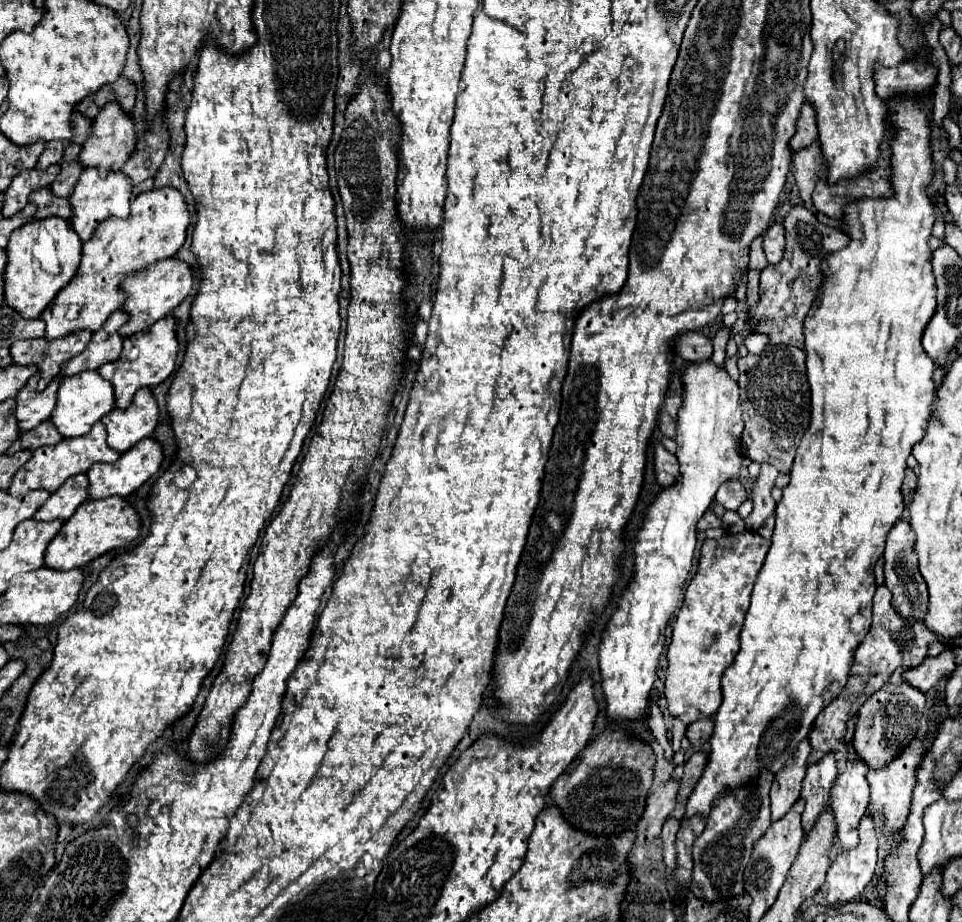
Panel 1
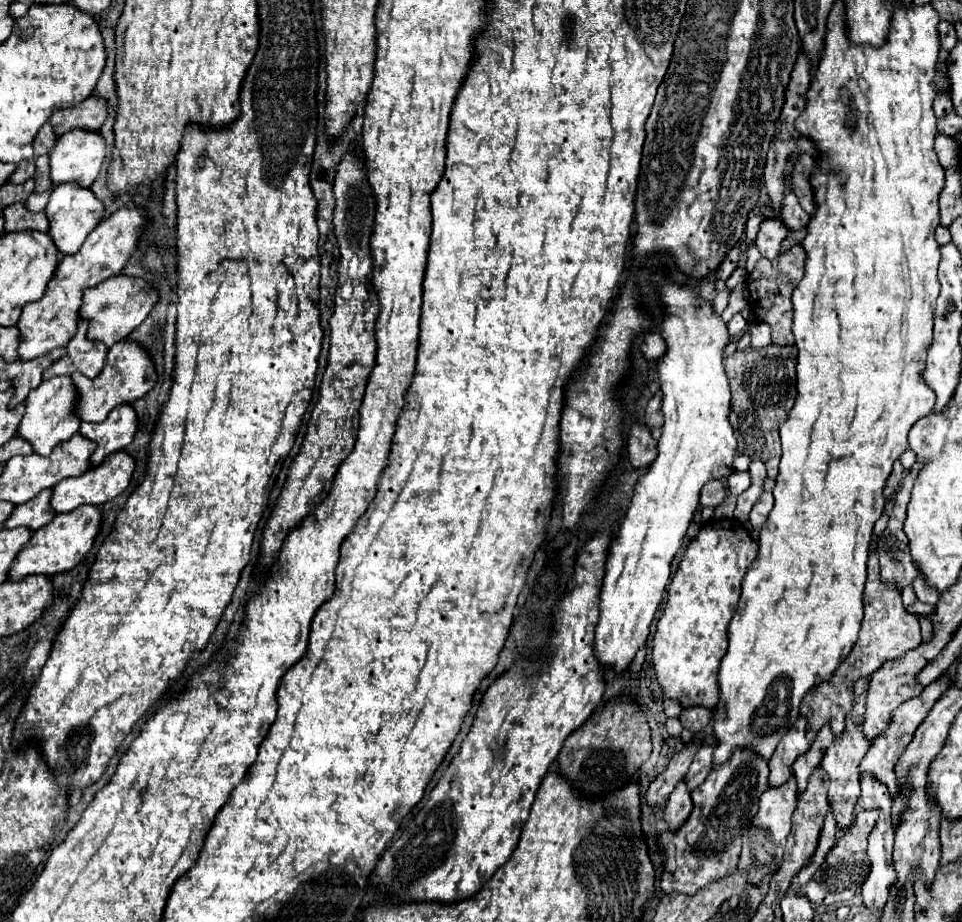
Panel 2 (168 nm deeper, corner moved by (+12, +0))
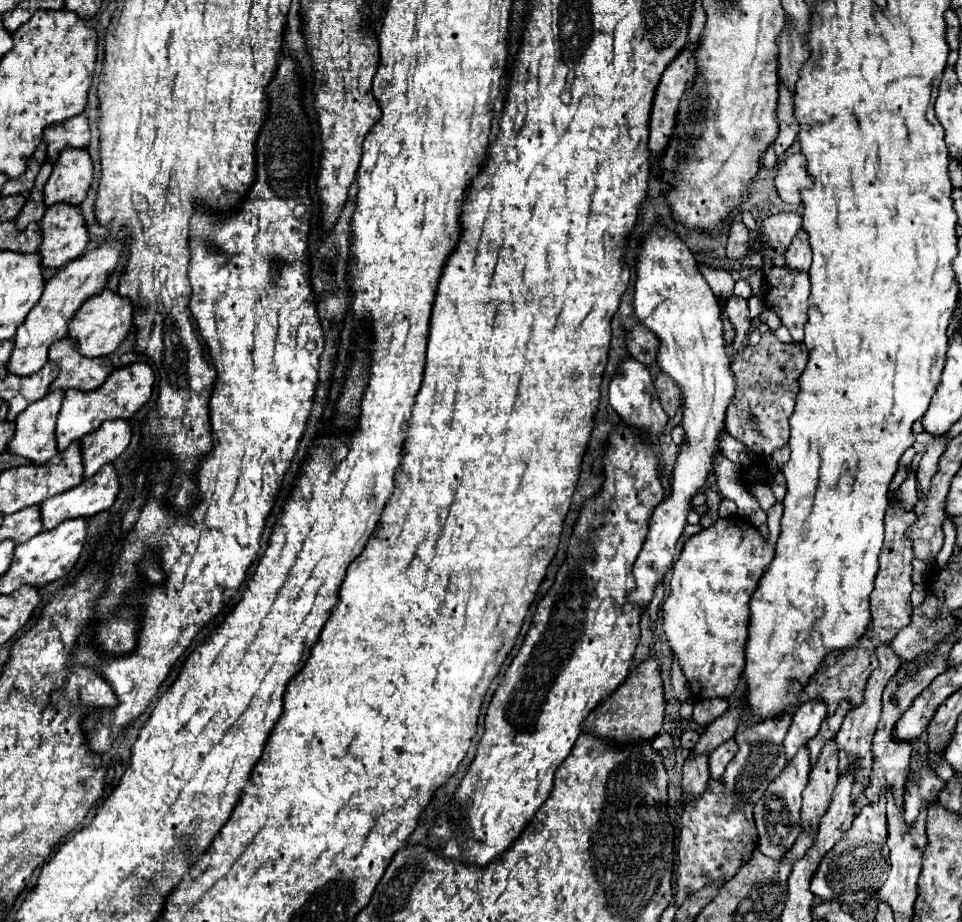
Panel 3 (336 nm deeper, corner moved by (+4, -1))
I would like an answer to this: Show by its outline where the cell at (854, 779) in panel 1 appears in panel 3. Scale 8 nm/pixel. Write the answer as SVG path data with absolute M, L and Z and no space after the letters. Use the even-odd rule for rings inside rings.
M890 642L878 646L878 660L880 660L880 666L868 678L868 686L866 686L866 692L864 692L864 702L860 706L852 708L846 714L846 718L842 722L842 728L836 734L836 744L838 744L838 752L840 752L840 772L846 772L848 766L854 762L858 766L856 780L862 782L864 786L866 786L866 768L864 766L872 766L872 736L876 732L876 724L878 724L880 712L882 712L882 690L884 690L884 684L900 668L900 658L896 658Z

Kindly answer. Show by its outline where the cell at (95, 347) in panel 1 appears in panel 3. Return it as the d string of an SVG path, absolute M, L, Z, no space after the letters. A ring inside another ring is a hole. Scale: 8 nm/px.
M68 338L52 344L48 350L48 360L60 368L52 390L76 388L80 392L92 392L100 388L104 380L114 372L114 366L108 358L86 358Z

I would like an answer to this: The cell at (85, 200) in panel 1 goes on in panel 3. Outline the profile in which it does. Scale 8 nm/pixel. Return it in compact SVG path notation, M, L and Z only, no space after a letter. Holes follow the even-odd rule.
M50 206L38 226L42 234L38 254L44 268L62 268L76 256L82 256L88 244L88 230L78 206Z

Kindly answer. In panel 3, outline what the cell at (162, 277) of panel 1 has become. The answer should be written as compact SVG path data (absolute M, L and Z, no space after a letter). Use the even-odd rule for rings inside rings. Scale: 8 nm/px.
M102 290L100 294L92 296L90 300L86 300L78 308L74 320L70 320L70 324L68 324L68 336L66 338L76 342L76 348L80 350L82 356L88 356L88 358L108 356L110 352L114 352L120 346L120 342L130 332L132 310L134 310L134 306L130 304L128 298L122 298L110 290Z

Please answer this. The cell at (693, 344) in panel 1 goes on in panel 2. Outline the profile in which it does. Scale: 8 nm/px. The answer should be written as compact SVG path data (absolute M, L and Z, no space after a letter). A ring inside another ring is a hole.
M648 331L640 345L646 359L660 359L666 353L666 343L662 341L662 335L658 331Z

